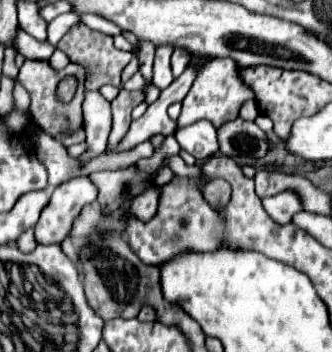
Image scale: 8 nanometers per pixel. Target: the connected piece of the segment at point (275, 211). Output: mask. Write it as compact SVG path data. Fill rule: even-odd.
M286 190L286 192L280 192L276 196L270 196L270 198L264 198L262 200L262 206L264 210L268 212L268 216L276 222L276 224L290 224L294 214L302 212L302 200L300 196L294 192L294 190Z

